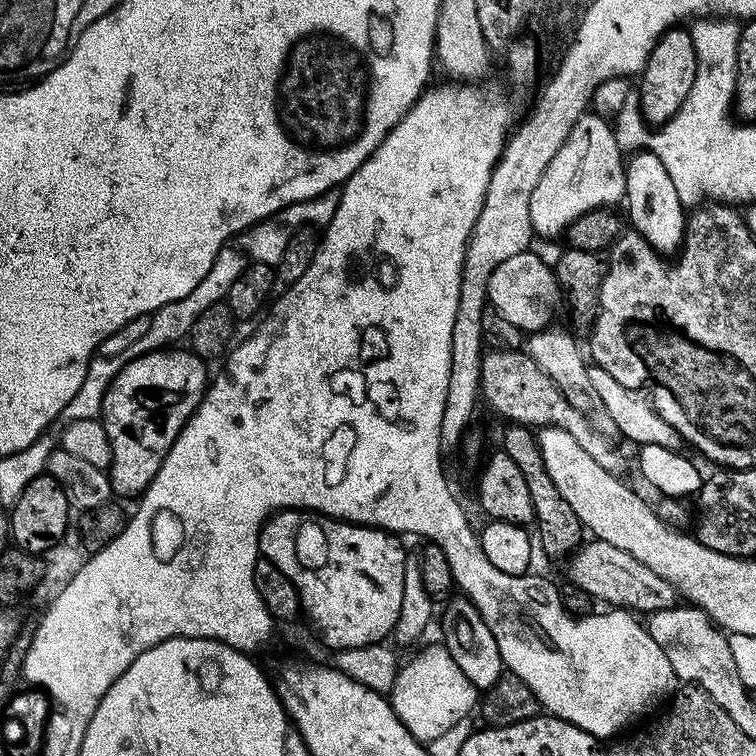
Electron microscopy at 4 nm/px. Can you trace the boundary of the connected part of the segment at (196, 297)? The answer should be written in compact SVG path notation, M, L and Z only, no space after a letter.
M225 246L218 254L218 258L214 258L214 266L210 266L210 274L206 274L206 278L202 278L202 282L198 282L198 286L194 286L194 290L190 290L190 294L186 294L186 298L178 298L178 302L170 302L151 313L150 330L146 330L146 334L139 342L134 342L134 346L129 346L123 354L114 354L110 358L99 354L93 356L92 361L88 363L86 378L82 378L82 386L78 386L78 394L74 394L74 398L70 398L63 419L65 421L97 419L103 413L106 394L110 390L114 378L118 378L120 371L130 362L134 362L134 358L142 358L151 352L159 352L169 346L179 345L176 343L183 336L185 339L191 333L194 322L198 322L199 316L204 311L210 310L210 306L221 303L227 297L230 286L234 286L234 282L238 282L245 267L246 257L239 247Z

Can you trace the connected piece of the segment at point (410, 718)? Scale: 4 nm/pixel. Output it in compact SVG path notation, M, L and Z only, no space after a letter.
M440 642L430 645L425 652L418 653L409 664L401 667L396 674L396 687L392 689L390 699L393 710L403 719L406 730L410 730L410 734L421 742L438 738L459 719L468 717L472 719L473 732L481 732L489 727L484 715L473 713L478 704L478 690L470 678L458 670L458 662L450 658L450 650L446 650Z

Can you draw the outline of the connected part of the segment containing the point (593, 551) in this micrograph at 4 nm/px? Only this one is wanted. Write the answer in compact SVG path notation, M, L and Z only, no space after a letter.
M595 538L589 541L588 545L585 543L571 553L567 561L569 562L567 579L582 590L586 590L586 594L590 594L593 601L605 600L608 603L605 605L613 609L635 610L637 613L641 612L640 614L661 612L667 608L677 607L677 588L666 578L660 578L658 574L654 574L650 566L642 566L638 558L630 558L626 550L618 550L618 546L610 546L610 542L602 542Z

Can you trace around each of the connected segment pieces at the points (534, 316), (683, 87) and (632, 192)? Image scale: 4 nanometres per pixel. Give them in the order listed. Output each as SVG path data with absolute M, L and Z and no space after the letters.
M529 250L522 254L514 254L514 258L506 258L506 262L498 262L494 274L490 274L488 283L488 304L491 311L502 314L506 322L514 322L525 334L536 333L545 327L544 319L548 316L548 307L558 300L558 285L555 271L544 265L540 256Z
M687 27L669 28L657 40L654 50L649 52L648 61L643 72L639 73L640 105L639 111L643 119L659 126L666 123L670 117L686 102L686 94L690 94L690 86L694 86L696 77L696 55L692 33Z
M640 150L627 161L624 177L624 200L628 204L627 223L642 238L646 238L646 242L656 252L675 253L684 242L686 205L678 198L678 190L674 190L674 182L670 179L670 174L666 174L666 166L662 166L662 162L658 162L652 152Z

